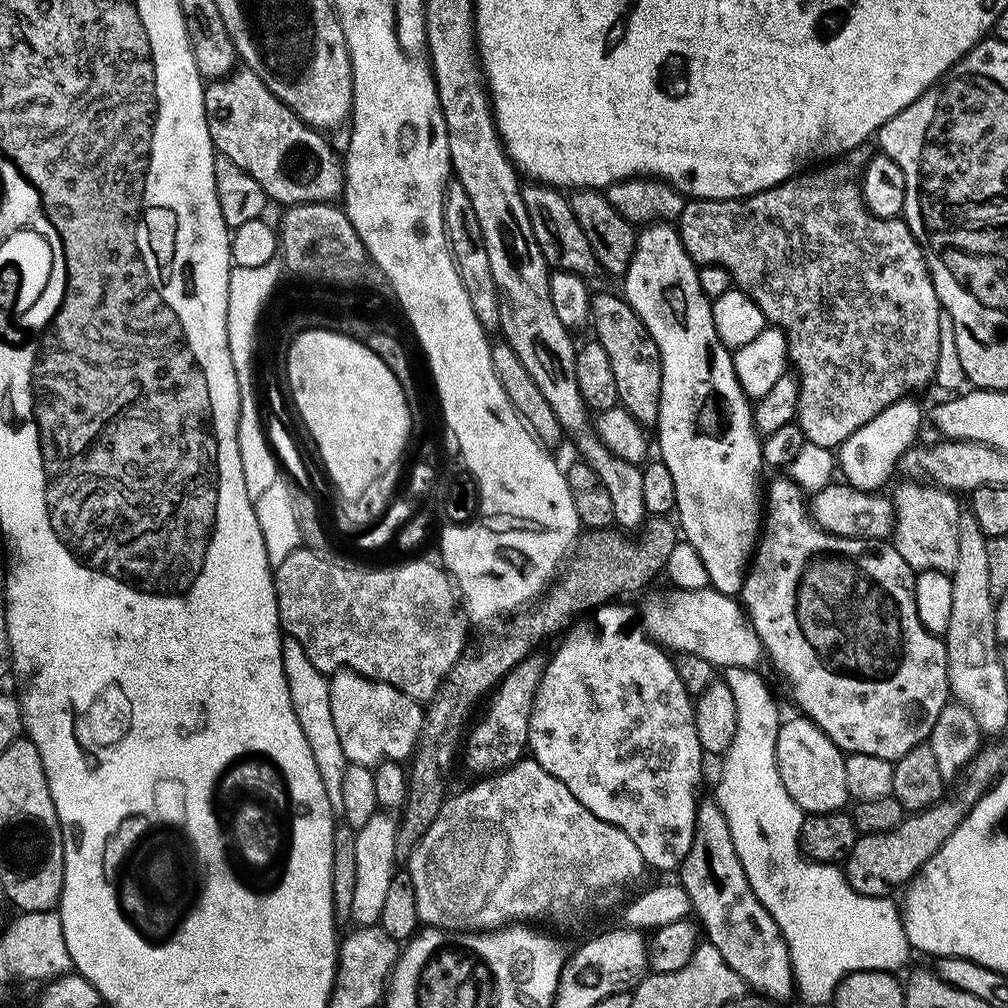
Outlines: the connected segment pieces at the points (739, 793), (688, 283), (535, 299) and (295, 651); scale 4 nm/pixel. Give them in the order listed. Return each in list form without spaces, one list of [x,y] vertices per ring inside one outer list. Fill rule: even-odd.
[[[729,668],[726,672],[726,683],[730,686],[730,692],[734,694],[734,702],[738,706],[738,730],[734,734],[734,742],[730,746],[730,750],[725,752],[722,757],[724,769],[720,772],[720,785],[716,788],[714,799],[719,804],[721,810],[726,814],[726,826],[730,826],[730,838],[734,842],[734,850],[738,850],[738,858],[742,862],[742,870],[746,870],[746,878],[750,882],[750,886],[758,902],[762,904],[764,909],[770,914],[770,918],[774,918],[774,922],[778,926],[778,930],[786,946],[790,962],[792,963],[792,976],[796,979],[795,995],[800,996],[800,1000],[804,1004],[825,1004],[831,1005],[832,996],[836,992],[836,987],[842,982],[842,978],[849,976],[851,972],[858,970],[878,970],[879,972],[895,973],[896,968],[900,968],[908,960],[908,952],[910,953],[910,945],[906,938],[906,930],[901,913],[891,904],[891,899],[882,896],[863,896],[858,894],[848,884],[843,871],[835,863],[818,864],[808,859],[800,850],[800,827],[805,818],[805,813],[801,812],[800,807],[794,802],[794,798],[790,798],[790,794],[786,794],[786,786],[782,786],[782,778],[778,774],[778,758],[776,757],[776,743],[778,742],[778,734],[782,723],[782,715],[776,709],[776,700],[772,697],[768,690],[767,684],[763,678],[759,676],[759,671],[751,668]]]
[[[653,222],[639,229],[636,238],[636,256],[632,264],[622,277],[622,295],[628,301],[629,306],[642,318],[646,330],[650,330],[650,338],[654,338],[654,346],[658,346],[658,354],[662,362],[662,394],[660,395],[660,416],[656,419],[654,431],[658,434],[658,446],[660,448],[659,459],[668,468],[674,481],[675,513],[683,539],[688,541],[693,550],[698,554],[704,568],[706,568],[709,585],[716,592],[724,596],[737,597],[743,593],[744,577],[755,553],[755,547],[759,541],[764,516],[764,486],[760,474],[764,471],[764,463],[761,458],[761,439],[755,424],[752,422],[753,401],[744,393],[742,386],[736,377],[732,352],[720,341],[714,330],[714,314],[712,313],[712,301],[706,294],[702,294],[702,282],[698,282],[700,268],[692,261],[686,246],[682,246],[679,231],[671,223]]]
[[[479,59],[475,60],[474,68],[452,68],[448,74],[440,74],[436,79],[436,89],[450,142],[452,176],[455,183],[460,184],[462,190],[466,190],[466,195],[474,205],[474,214],[478,214],[478,226],[482,226],[486,254],[490,254],[490,274],[494,278],[496,289],[500,291],[499,335],[504,335],[501,336],[503,343],[509,344],[514,354],[518,354],[522,366],[526,366],[530,378],[534,378],[538,390],[542,390],[546,402],[550,402],[554,414],[558,414],[558,422],[565,433],[580,432],[587,424],[589,427],[590,409],[582,398],[582,390],[578,390],[578,374],[574,372],[577,345],[572,344],[573,333],[566,326],[562,326],[554,310],[554,302],[550,298],[550,266],[534,238],[526,202],[522,202],[522,180],[518,169],[508,157],[504,141],[500,139],[500,132],[496,128],[492,97]]]
[[[285,635],[283,642],[283,668],[286,670],[287,682],[290,686],[291,702],[295,714],[298,715],[299,725],[310,745],[314,762],[317,763],[318,774],[321,775],[322,786],[325,787],[326,798],[329,799],[332,819],[342,822],[345,818],[343,809],[342,780],[347,768],[345,752],[335,729],[334,717],[331,716],[329,677],[320,672],[302,649],[301,643],[292,636]]]

